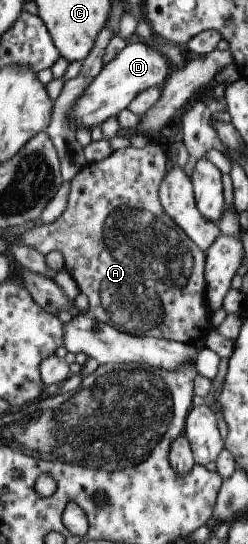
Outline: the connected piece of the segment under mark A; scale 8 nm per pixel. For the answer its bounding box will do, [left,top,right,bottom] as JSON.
[18,143,212,344]

